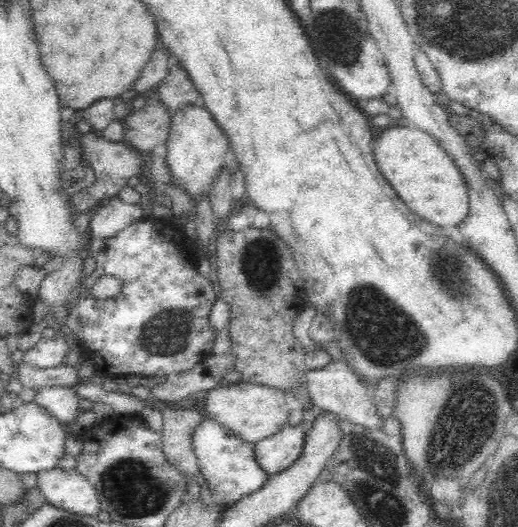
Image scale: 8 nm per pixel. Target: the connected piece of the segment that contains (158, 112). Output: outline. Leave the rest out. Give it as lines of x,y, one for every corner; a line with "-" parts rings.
155,95
145,98
145,107
132,115
126,115
122,121
126,128
123,141
147,155
157,146
168,142
171,112

